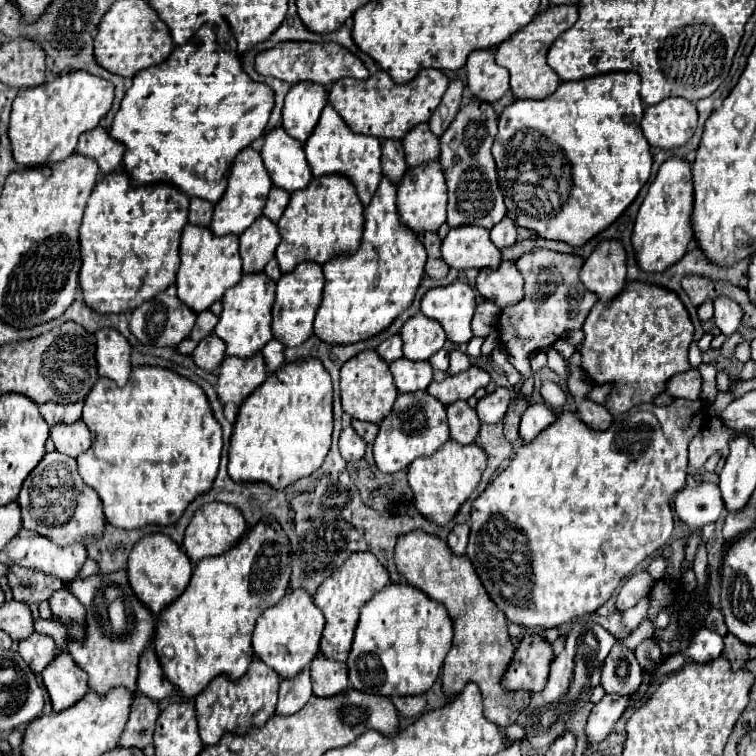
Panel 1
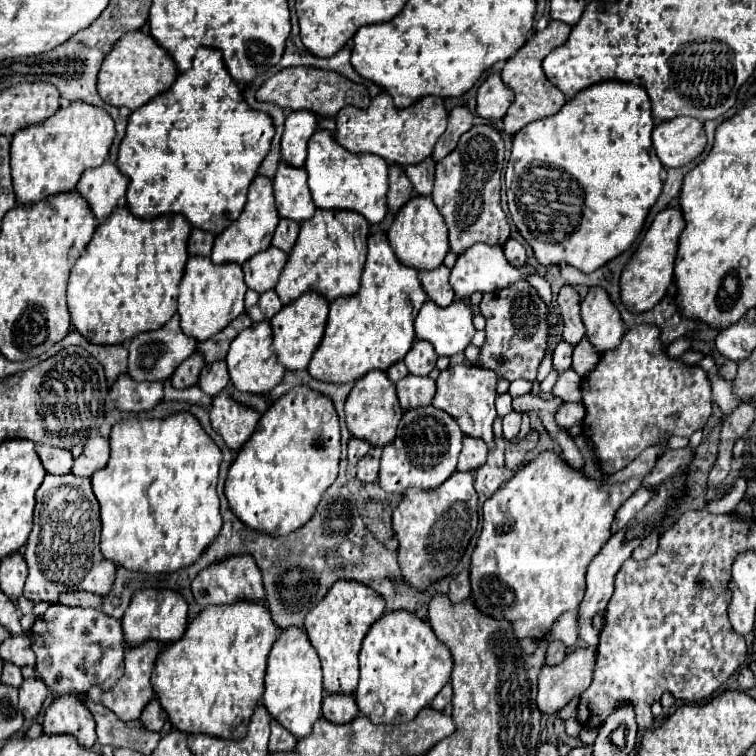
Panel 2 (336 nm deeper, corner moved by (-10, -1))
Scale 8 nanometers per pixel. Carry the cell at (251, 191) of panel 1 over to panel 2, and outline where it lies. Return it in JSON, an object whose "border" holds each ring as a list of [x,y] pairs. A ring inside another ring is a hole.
{"border":[[[258,175],[248,191],[248,203],[242,211],[242,215],[238,217],[238,221],[234,221],[226,231],[222,231],[220,235],[216,235],[214,239],[214,249],[210,259],[218,265],[218,263],[246,263],[250,257],[254,257],[260,251],[266,251],[270,247],[270,241],[274,237],[276,225],[278,225],[280,217],[278,211],[274,207],[274,193],[272,193],[272,181],[264,175]]]}

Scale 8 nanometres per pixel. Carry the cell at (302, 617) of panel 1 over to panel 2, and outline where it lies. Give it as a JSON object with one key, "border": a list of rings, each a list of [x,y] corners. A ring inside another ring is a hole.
{"border":[[[290,627],[288,631],[280,633],[268,655],[268,671],[264,683],[266,683],[266,691],[262,703],[268,709],[270,717],[276,719],[296,739],[310,735],[314,723],[322,715],[320,711],[326,691],[322,687],[320,659],[302,629]]]}

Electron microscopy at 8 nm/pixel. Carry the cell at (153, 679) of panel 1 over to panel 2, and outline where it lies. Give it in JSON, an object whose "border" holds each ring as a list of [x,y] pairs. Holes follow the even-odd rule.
{"border":[[[152,699],[152,701],[146,705],[146,711],[142,711],[140,721],[144,723],[144,727],[146,727],[148,731],[160,731],[162,725],[166,723],[166,713],[162,711],[160,703],[158,703],[156,699]]]}

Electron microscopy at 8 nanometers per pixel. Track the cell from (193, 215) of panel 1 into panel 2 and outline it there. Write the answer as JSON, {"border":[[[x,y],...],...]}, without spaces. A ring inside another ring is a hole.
{"border":[[[192,229],[192,235],[190,235],[190,239],[188,239],[188,253],[190,253],[190,255],[208,257],[210,251],[212,251],[212,243],[214,243],[214,235],[212,235],[212,233]]]}

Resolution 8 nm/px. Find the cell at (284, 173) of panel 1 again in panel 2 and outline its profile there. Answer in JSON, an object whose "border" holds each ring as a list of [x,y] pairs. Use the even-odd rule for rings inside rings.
{"border":[[[280,163],[272,183],[274,183],[276,209],[280,217],[300,223],[314,215],[316,207],[310,199],[310,189],[306,183],[306,169]]]}

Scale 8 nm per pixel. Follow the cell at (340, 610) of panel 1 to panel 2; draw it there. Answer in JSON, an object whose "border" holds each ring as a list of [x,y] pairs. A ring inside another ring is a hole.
{"border":[[[338,581],[332,585],[328,595],[306,615],[304,633],[308,635],[312,647],[316,649],[322,673],[324,689],[328,693],[352,695],[358,685],[358,651],[372,623],[376,623],[384,613],[384,599],[376,595],[374,589],[356,581]]]}

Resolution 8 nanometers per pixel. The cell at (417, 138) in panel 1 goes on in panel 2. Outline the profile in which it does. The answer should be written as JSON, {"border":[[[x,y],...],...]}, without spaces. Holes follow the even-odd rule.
{"border":[[[428,157],[418,165],[410,165],[406,167],[406,175],[410,179],[410,183],[414,185],[416,195],[424,195],[428,197],[432,193],[432,185],[434,185],[434,167],[436,163]]]}

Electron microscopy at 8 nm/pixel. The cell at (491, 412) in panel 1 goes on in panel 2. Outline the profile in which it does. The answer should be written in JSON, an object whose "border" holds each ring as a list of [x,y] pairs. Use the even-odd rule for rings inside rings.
{"border":[[[508,413],[504,419],[504,439],[514,439],[520,431],[520,421],[522,421],[522,413]]]}

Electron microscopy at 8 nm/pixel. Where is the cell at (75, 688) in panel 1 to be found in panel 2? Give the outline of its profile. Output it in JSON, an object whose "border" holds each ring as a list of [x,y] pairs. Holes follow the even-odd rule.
{"border":[[[76,693],[54,699],[44,713],[42,725],[46,735],[74,735],[82,747],[94,747],[96,743],[94,717]]]}

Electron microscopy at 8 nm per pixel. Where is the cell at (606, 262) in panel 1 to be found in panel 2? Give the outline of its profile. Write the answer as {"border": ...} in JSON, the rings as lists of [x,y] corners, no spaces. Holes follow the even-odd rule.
{"border":[[[592,287],[580,307],[580,319],[586,327],[586,339],[592,343],[592,347],[600,355],[618,347],[626,329],[608,293],[600,287]]]}

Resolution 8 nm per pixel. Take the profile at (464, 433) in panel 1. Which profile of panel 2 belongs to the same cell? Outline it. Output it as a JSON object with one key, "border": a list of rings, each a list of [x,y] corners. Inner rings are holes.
{"border":[[[466,437],[458,459],[458,471],[476,471],[486,463],[486,455],[488,455],[488,447],[482,439]]]}

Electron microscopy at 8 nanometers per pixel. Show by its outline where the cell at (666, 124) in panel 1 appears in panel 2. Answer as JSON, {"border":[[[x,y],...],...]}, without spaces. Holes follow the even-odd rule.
{"border":[[[676,117],[654,127],[652,143],[664,167],[684,167],[706,149],[706,133],[702,121]]]}

